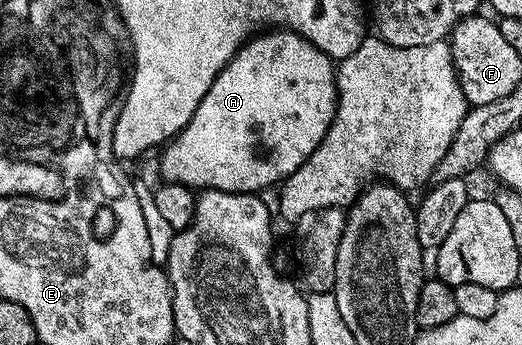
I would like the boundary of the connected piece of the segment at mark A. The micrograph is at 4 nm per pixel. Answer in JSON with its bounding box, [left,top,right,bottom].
[159,30,336,194]

